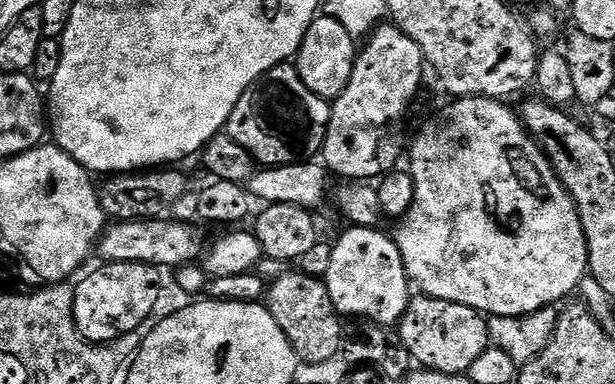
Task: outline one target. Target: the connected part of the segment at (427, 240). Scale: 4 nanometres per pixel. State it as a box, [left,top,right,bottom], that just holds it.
[394,98,589,318]

